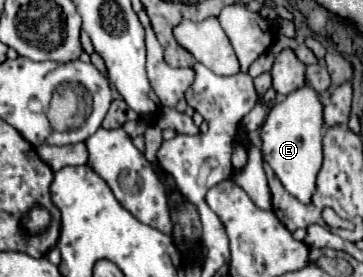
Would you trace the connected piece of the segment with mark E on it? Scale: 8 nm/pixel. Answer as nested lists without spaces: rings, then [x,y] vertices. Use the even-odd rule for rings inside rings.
[[[306,84],[304,88],[290,92],[286,100],[274,104],[266,116],[260,136],[262,136],[264,160],[272,166],[284,188],[290,194],[294,194],[300,202],[310,202],[316,188],[316,176],[322,168],[324,158],[322,152],[324,114],[318,92],[310,84]]]

